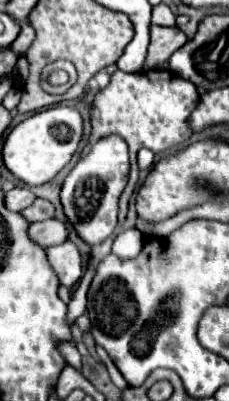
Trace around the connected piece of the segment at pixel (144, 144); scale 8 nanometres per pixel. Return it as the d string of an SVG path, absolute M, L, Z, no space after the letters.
M116 70L112 74L110 84L100 90L92 104L92 136L90 144L84 148L82 156L88 154L88 148L108 134L120 134L130 148L130 178L120 196L118 220L126 218L128 200L138 182L138 166L136 166L136 152L140 148L150 148L152 152L164 152L176 148L192 136L192 128L188 128L188 116L196 108L200 96L192 82L176 75L170 70L140 70L136 74Z

